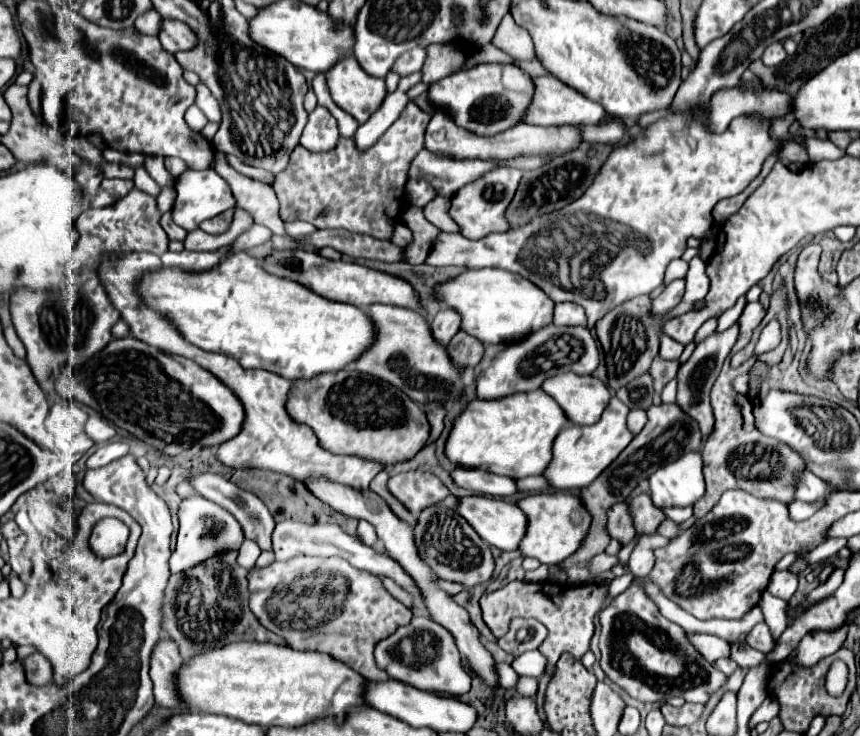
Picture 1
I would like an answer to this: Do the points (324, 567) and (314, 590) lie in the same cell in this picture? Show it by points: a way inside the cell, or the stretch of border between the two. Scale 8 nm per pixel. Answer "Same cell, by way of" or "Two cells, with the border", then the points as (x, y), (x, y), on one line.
Same cell, by way of (321, 579)

